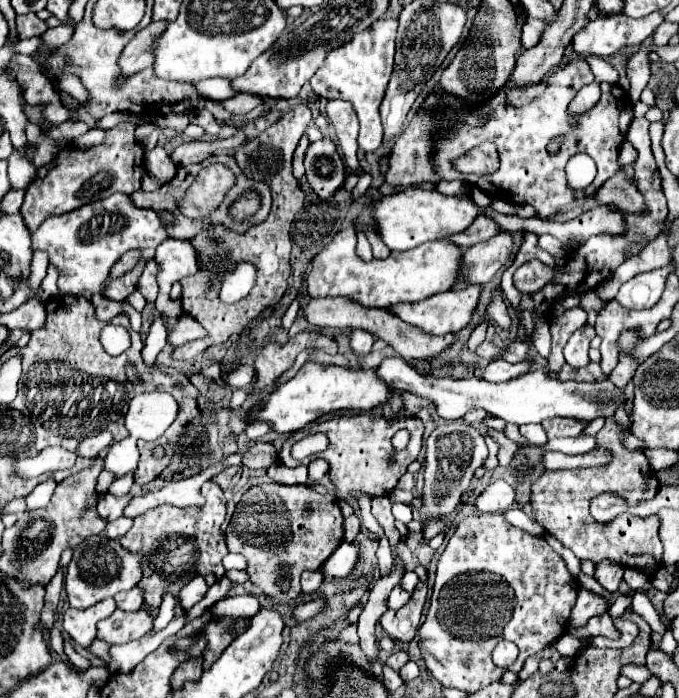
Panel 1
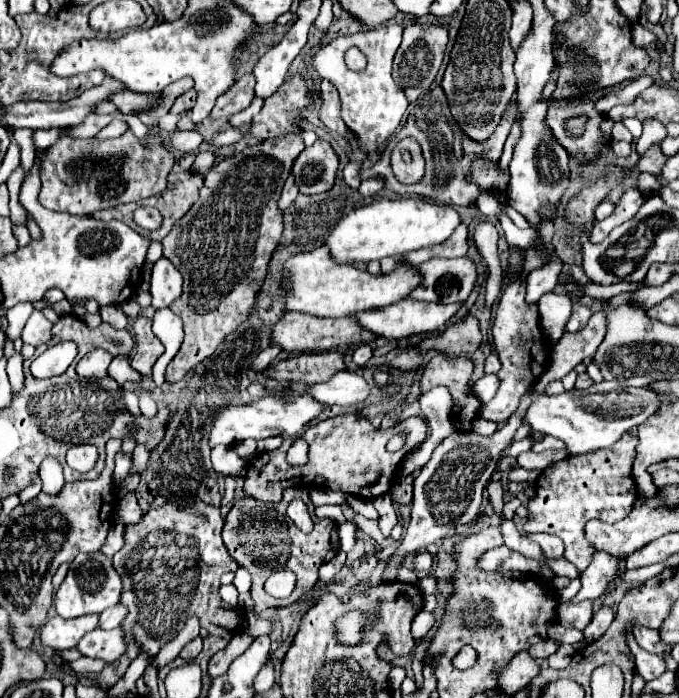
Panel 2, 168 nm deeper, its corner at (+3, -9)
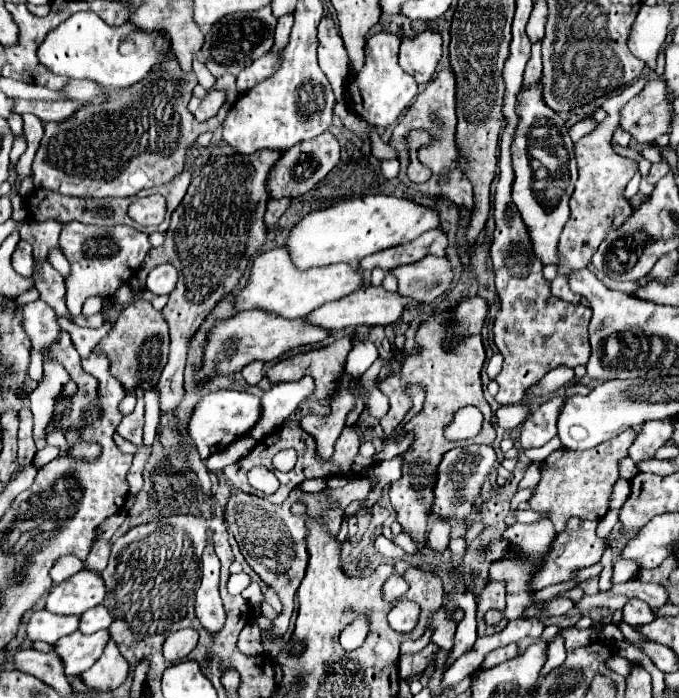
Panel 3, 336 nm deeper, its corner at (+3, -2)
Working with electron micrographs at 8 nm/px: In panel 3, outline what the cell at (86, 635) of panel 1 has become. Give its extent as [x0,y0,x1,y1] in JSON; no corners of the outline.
[27,610,79,644]

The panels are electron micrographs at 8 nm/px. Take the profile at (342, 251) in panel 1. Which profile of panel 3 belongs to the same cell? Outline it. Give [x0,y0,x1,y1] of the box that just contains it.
[233,248,363,318]

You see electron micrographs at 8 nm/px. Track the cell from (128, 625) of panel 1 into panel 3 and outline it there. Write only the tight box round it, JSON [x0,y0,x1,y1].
[53,630,109,676]

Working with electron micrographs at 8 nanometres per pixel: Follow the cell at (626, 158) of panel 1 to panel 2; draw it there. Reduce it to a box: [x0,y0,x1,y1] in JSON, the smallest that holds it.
[637,173,661,195]

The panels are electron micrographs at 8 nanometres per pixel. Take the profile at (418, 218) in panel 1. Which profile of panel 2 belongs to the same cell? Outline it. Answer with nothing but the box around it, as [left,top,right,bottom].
[327,199,461,263]

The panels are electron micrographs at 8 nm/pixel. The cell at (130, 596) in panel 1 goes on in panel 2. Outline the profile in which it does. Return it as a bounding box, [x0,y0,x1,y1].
[99,603,129,629]

